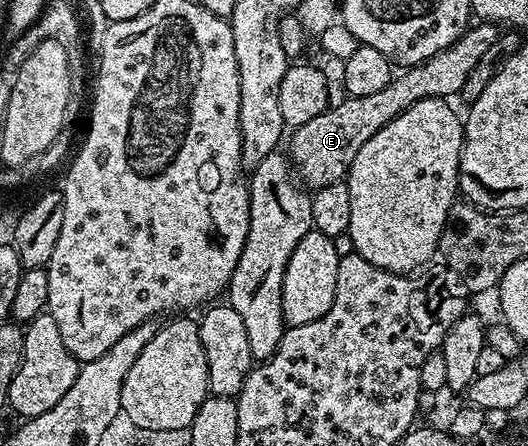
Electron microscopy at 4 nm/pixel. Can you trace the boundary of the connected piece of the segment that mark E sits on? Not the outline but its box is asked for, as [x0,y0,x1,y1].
[289,21,501,191]

